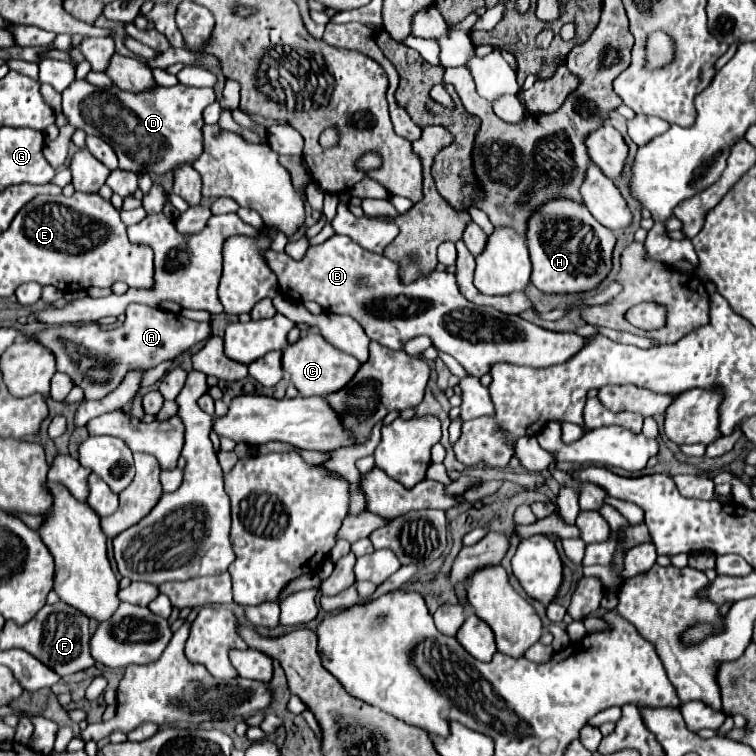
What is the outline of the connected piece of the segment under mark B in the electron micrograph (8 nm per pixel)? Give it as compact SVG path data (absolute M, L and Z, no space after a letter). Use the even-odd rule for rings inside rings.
M334 235L322 245L310 247L302 261L294 261L286 253L276 253L272 249L264 251L264 261L278 277L282 295L288 295L296 301L316 301L328 313L350 315L362 325L372 341L378 341L380 345L394 351L402 349L402 345L414 337L428 335L436 349L452 355L474 377L490 373L490 367L500 361L528 367L550 367L574 357L574 353L578 353L586 341L576 333L554 333L536 327L518 315L504 315L494 307L476 307L474 303L466 301L466 297L462 297L456 287L456 277L448 271L432 271L420 275L412 283L402 283L402 279L398 277L400 265L396 261L386 259L384 255L374 255L344 235Z

